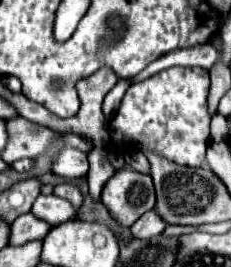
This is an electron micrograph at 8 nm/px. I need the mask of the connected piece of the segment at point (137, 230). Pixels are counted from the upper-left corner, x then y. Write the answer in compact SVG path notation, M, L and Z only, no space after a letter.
M149 210L131 226L131 232L137 238L149 238L149 236L161 234L165 228L167 228L167 224L159 218L159 214L155 210Z

